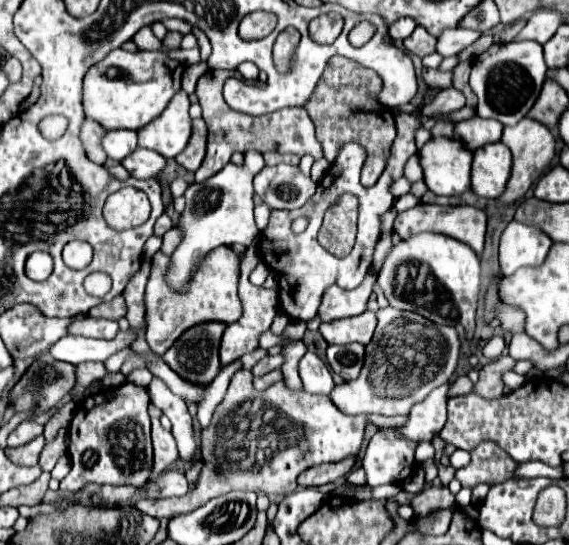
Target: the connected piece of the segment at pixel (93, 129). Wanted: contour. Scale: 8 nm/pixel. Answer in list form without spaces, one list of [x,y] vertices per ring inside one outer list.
[[[95,120],[83,122],[83,128],[81,128],[83,146],[87,150],[87,156],[97,164],[103,164],[107,160],[107,154],[103,154],[103,146],[101,146],[101,140],[105,134],[107,134],[107,130],[99,122],[95,122]]]

